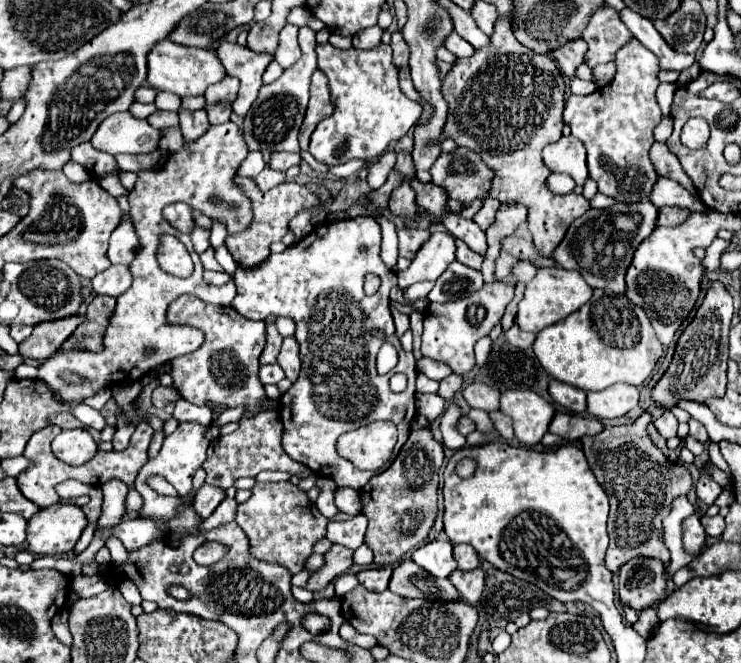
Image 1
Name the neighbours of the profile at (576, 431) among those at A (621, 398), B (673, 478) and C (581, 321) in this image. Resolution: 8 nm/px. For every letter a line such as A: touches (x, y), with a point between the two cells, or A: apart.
A: touches (593, 416)
B: touches (591, 435)
C: apart

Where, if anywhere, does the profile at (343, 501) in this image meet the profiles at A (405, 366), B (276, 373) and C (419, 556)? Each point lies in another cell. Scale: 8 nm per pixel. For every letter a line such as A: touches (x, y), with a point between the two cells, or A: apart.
A: touches (348, 487)
B: apart
C: apart

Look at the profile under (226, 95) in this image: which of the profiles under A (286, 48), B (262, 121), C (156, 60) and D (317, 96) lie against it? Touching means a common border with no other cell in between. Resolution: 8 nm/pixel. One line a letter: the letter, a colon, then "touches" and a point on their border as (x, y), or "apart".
A: apart
B: apart
C: touches (214, 84)
D: apart

